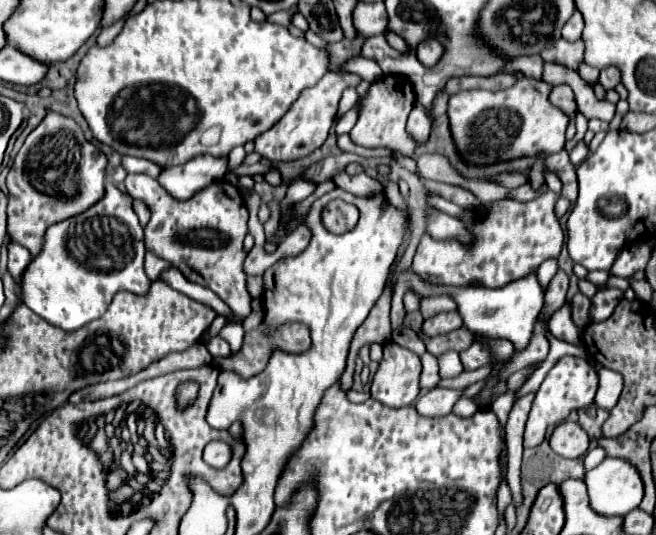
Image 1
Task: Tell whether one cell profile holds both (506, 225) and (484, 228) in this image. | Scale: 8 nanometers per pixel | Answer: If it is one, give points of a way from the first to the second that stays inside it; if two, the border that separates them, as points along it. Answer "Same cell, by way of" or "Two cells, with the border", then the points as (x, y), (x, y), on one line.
Same cell, by way of (504, 227)

